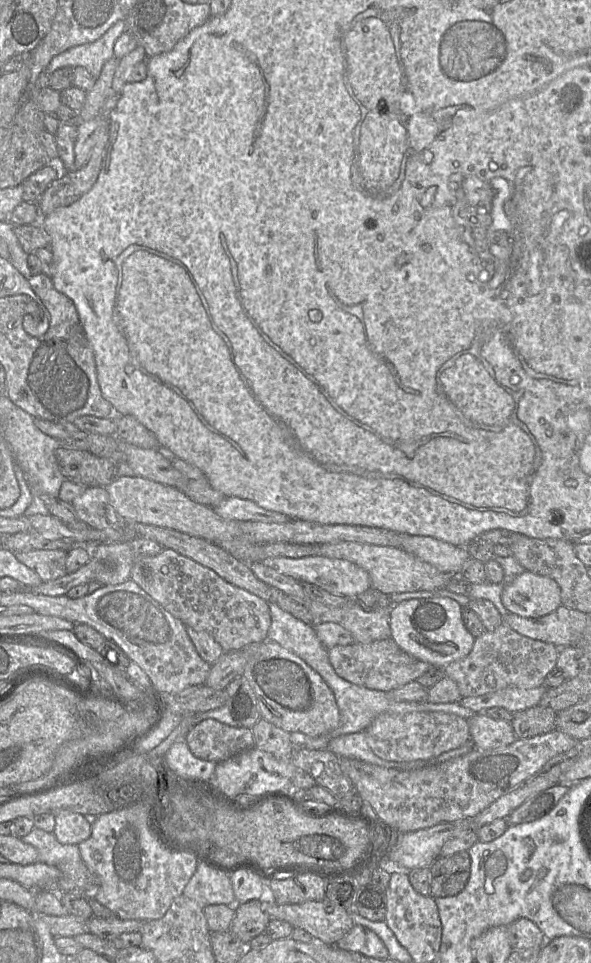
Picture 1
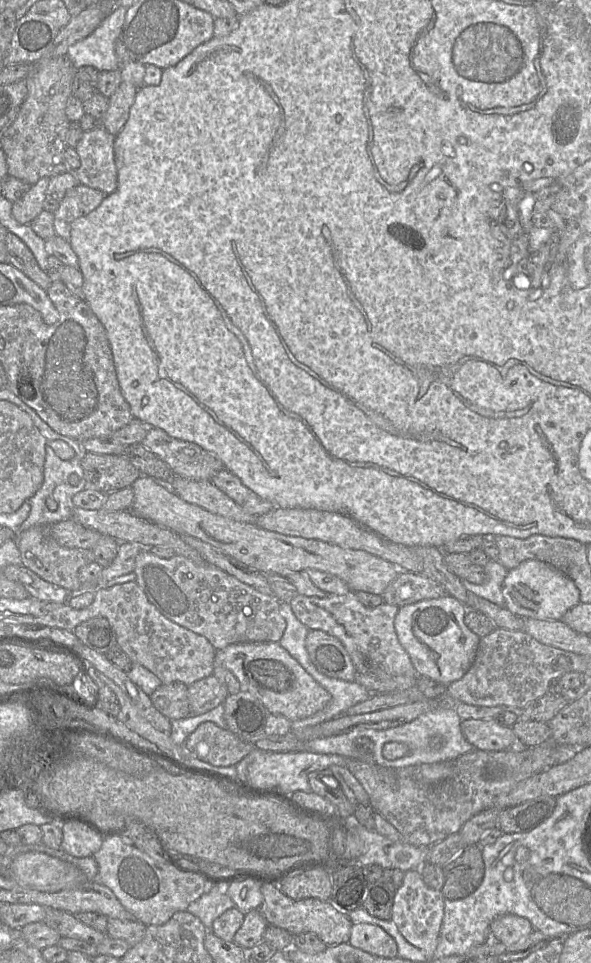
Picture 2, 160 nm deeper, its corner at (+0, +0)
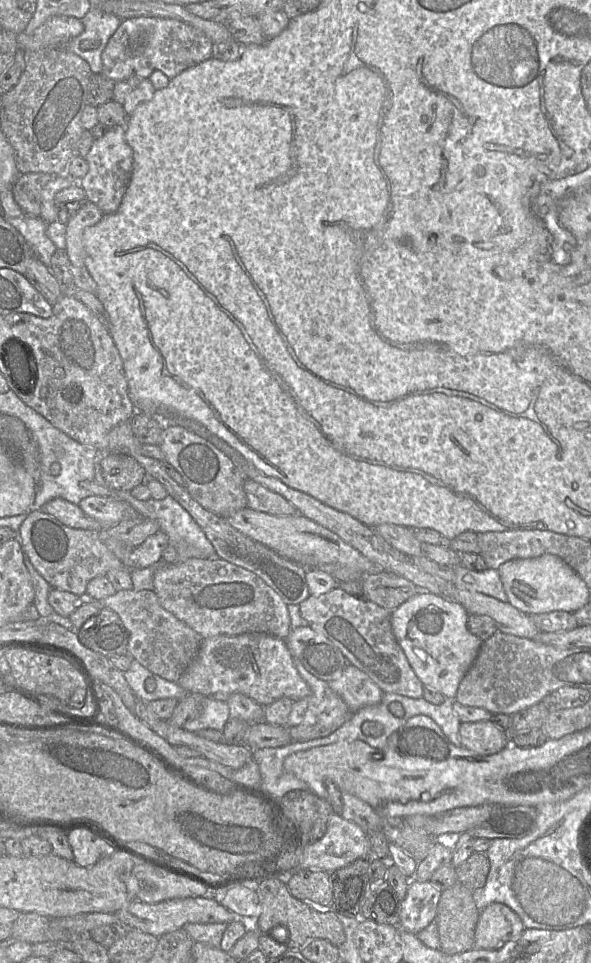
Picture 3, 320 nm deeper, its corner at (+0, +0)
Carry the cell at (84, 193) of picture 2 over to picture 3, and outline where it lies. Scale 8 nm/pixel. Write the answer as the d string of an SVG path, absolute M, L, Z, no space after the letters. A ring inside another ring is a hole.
M91 201L82 203L66 223L66 253L75 267L85 267L86 253L83 233L86 228L100 222L103 212Z

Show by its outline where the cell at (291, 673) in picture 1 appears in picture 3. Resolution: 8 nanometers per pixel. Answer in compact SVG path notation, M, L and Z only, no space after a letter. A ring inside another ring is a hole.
M218 635L204 639L196 657L182 673L177 684L188 693L200 693L225 701L232 693L242 693L262 706L282 697L297 701L309 696L311 689L300 676L294 660L286 640L273 635Z

